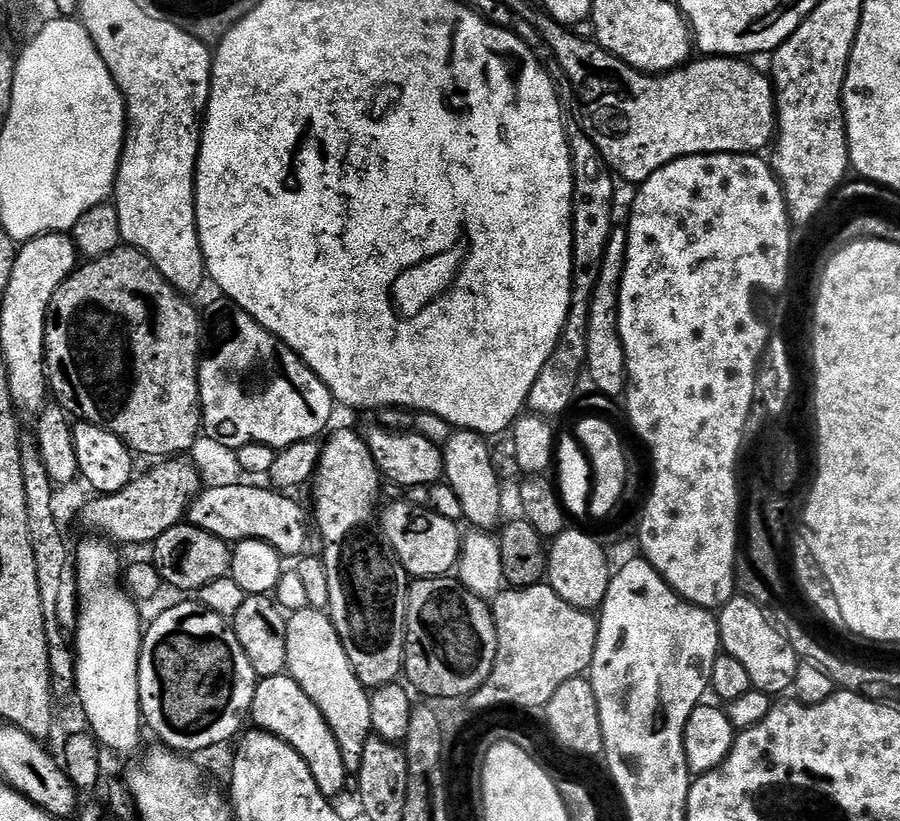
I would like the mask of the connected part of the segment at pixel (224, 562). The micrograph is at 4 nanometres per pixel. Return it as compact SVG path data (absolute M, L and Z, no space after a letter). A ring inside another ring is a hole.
M187 522L170 526L150 545L150 563L156 567L161 581L172 588L181 588L184 594L196 594L206 582L229 575L232 567L232 548L229 541Z

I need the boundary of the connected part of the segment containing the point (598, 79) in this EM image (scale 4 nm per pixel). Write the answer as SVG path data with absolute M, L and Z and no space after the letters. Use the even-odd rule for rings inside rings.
M533 10L528 20L536 20L536 27L532 29L536 36L544 32L543 47L548 47L552 51L551 59L562 66L568 79L568 88L580 103L579 123L621 181L629 180L632 186L639 186L646 178L650 178L650 174L654 174L654 170L662 170L662 166L683 156L719 152L760 154L775 139L775 89L771 79L759 73L755 63L747 59L704 56L700 60L689 59L688 63L673 72L639 72L637 68L632 68L607 52L595 39L578 38L571 27L559 24L553 16L536 16L536 11Z

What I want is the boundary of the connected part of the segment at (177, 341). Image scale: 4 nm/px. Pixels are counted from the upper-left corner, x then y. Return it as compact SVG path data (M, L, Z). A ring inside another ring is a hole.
M121 246L97 260L81 263L72 275L68 276L62 286L58 286L52 295L46 318L46 338L44 339L44 367L48 377L48 386L55 403L59 404L69 417L85 424L93 424L104 428L122 440L133 453L144 456L160 456L156 458L176 458L188 454L196 444L196 435L202 432L202 417L200 415L200 374L198 365L202 355L200 334L202 331L202 316L191 304L189 297L162 278L162 274L137 248Z

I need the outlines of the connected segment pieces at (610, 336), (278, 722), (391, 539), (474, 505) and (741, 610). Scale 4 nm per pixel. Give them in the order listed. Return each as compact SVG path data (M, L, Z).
M624 226L613 227L610 242L606 242L606 255L602 257L602 274L598 274L598 286L594 286L594 294L590 298L590 322L586 334L586 376L604 396L625 395L630 383L626 354L622 346L622 338L618 330L618 306L620 305L620 287L622 274L626 266L626 250L628 249L628 229Z
M287 674L265 676L256 685L254 702L250 713L250 720L259 731L269 732L284 740L310 766L310 774L314 774L314 782L318 782L318 790L329 798L336 795L347 786L350 774L342 762L342 750L338 750L338 742L318 706L306 698L306 690L294 682L294 678Z
M404 500L390 505L382 512L382 535L388 547L395 552L405 573L412 578L447 577L457 567L462 539L460 527L457 521L442 518L442 514L427 506L415 508Z
M456 430L442 445L443 479L452 487L454 494L458 494L464 520L470 522L473 529L492 530L501 523L500 476L492 465L492 452L488 449L488 444L489 441L478 432Z
M736 594L718 609L720 647L730 658L735 658L750 674L753 689L765 692L771 698L780 698L791 689L798 674L801 657L790 646L787 636L772 625L765 609L750 598Z

